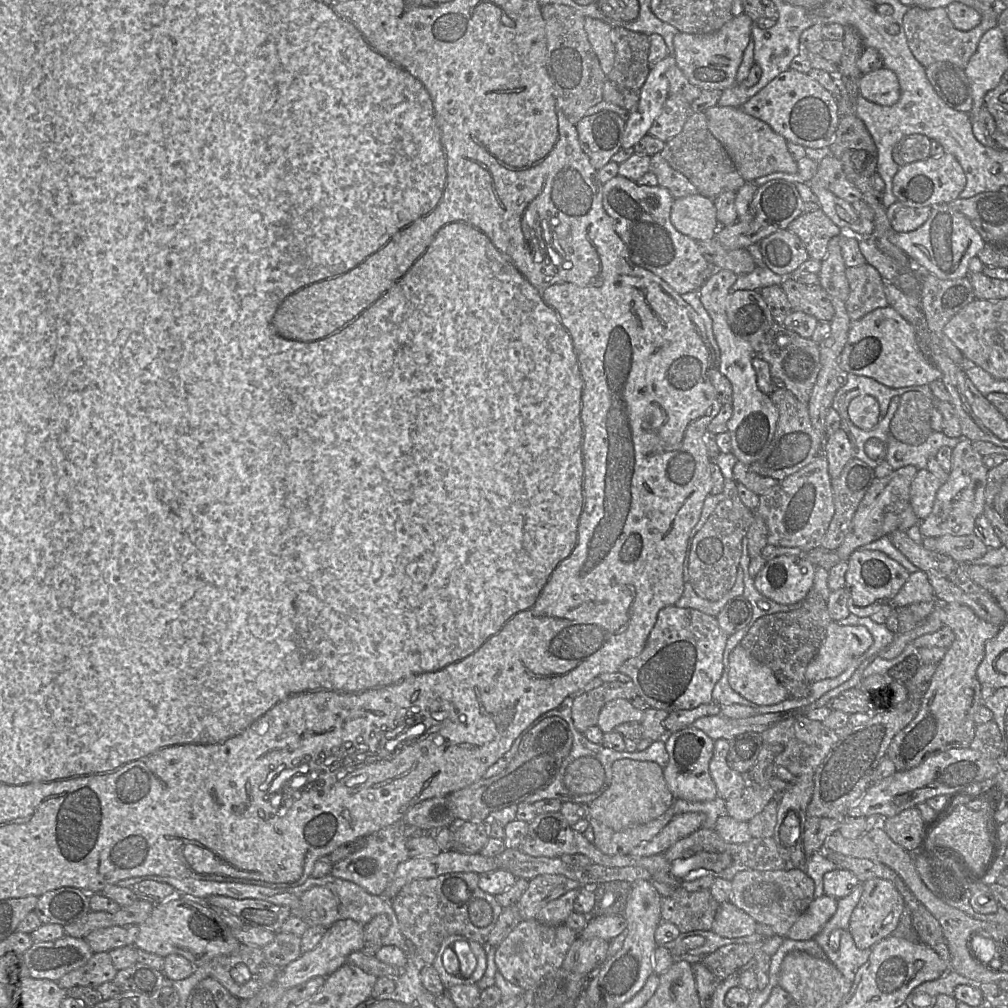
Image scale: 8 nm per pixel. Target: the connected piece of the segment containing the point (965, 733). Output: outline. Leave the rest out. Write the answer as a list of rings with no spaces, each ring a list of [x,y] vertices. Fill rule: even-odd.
[[[951,603],[943,606],[943,626],[953,631],[955,640],[937,664],[917,715],[894,736],[886,751],[896,771],[914,768],[930,756],[952,748],[970,748],[975,736],[974,716],[983,705],[982,685],[976,670],[984,658],[986,643],[999,633],[1001,627],[980,619],[965,605]]]

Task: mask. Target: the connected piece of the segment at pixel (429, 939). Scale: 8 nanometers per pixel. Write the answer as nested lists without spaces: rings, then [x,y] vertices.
[[[475,872],[448,873],[436,878],[416,879],[406,885],[391,900],[402,935],[416,950],[416,958],[422,966],[433,964],[442,942],[452,935],[462,935],[480,944],[487,945],[490,932],[494,928],[503,908],[496,897],[483,891],[479,885],[480,874]]]

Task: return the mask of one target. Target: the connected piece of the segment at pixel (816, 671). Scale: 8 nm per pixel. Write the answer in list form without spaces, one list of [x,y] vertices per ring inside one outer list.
[[[832,621],[816,656],[807,666],[807,680],[813,683],[839,676],[872,643],[872,635],[864,626],[845,626]]]

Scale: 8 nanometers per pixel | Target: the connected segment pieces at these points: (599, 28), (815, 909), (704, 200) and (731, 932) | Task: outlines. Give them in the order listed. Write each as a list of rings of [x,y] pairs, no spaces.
[[[585,17],[584,30],[604,74],[607,75],[613,68],[615,58],[612,27],[602,20]]]
[[[827,895],[814,899],[805,912],[792,925],[787,938],[803,941],[813,939],[837,910],[837,899]]]
[[[700,194],[674,199],[670,220],[677,231],[696,241],[715,238],[720,227],[714,199]]]
[[[729,901],[719,904],[712,931],[724,938],[740,938],[754,933],[757,922]]]

